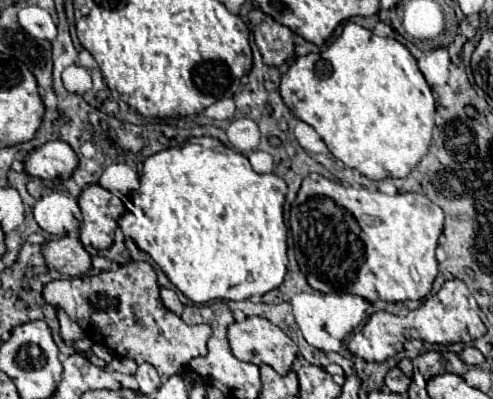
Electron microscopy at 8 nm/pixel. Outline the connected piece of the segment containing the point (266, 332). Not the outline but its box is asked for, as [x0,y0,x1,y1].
[227,317,297,375]

